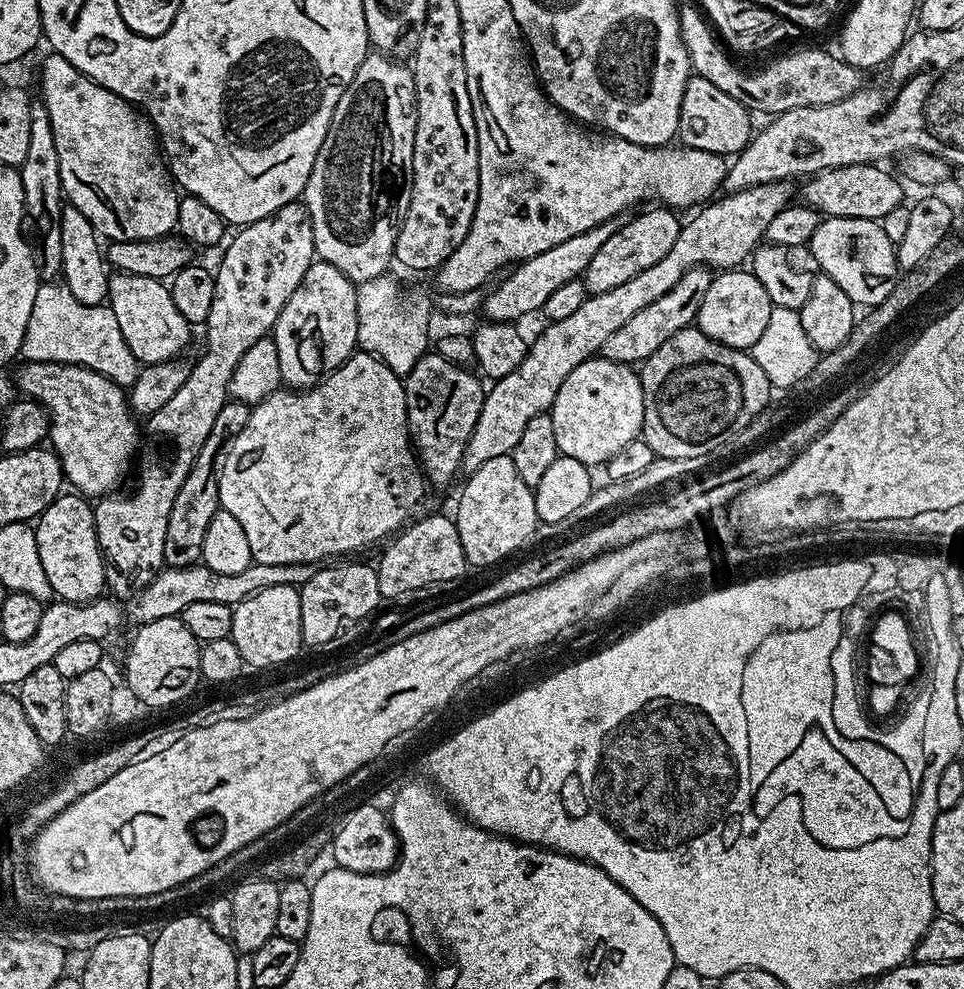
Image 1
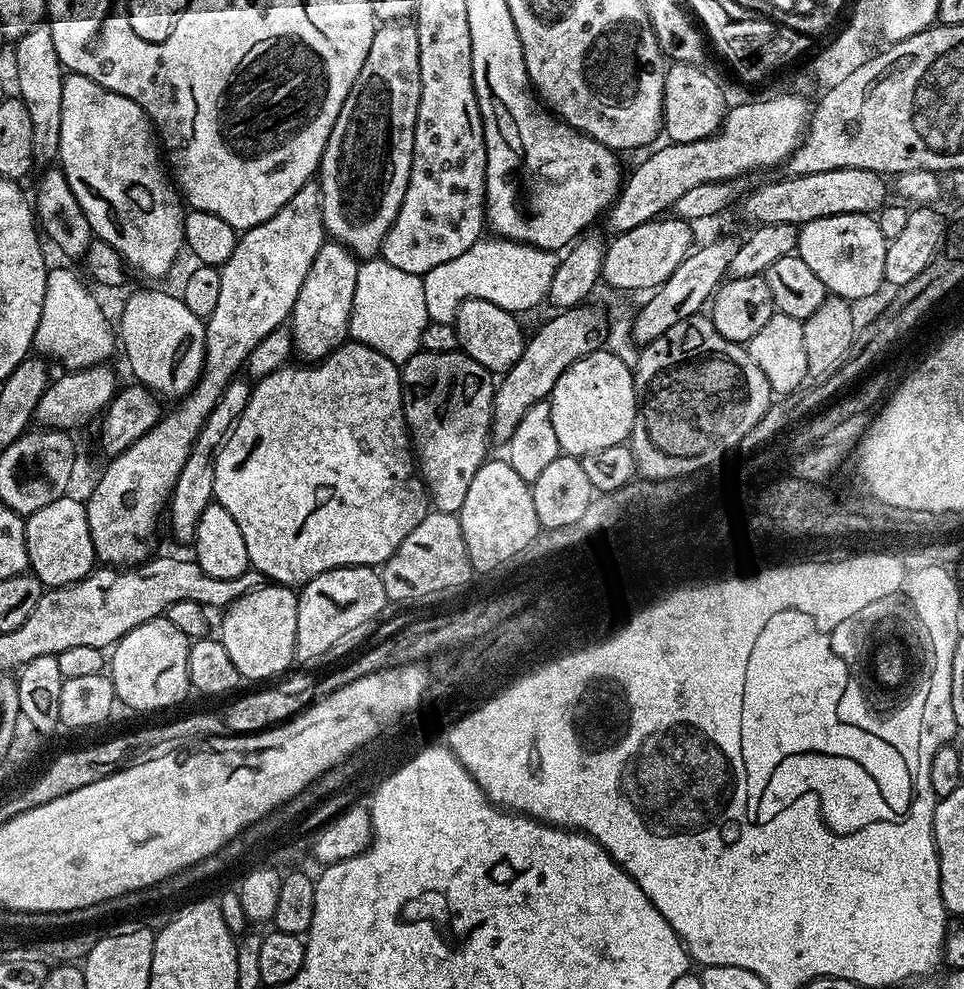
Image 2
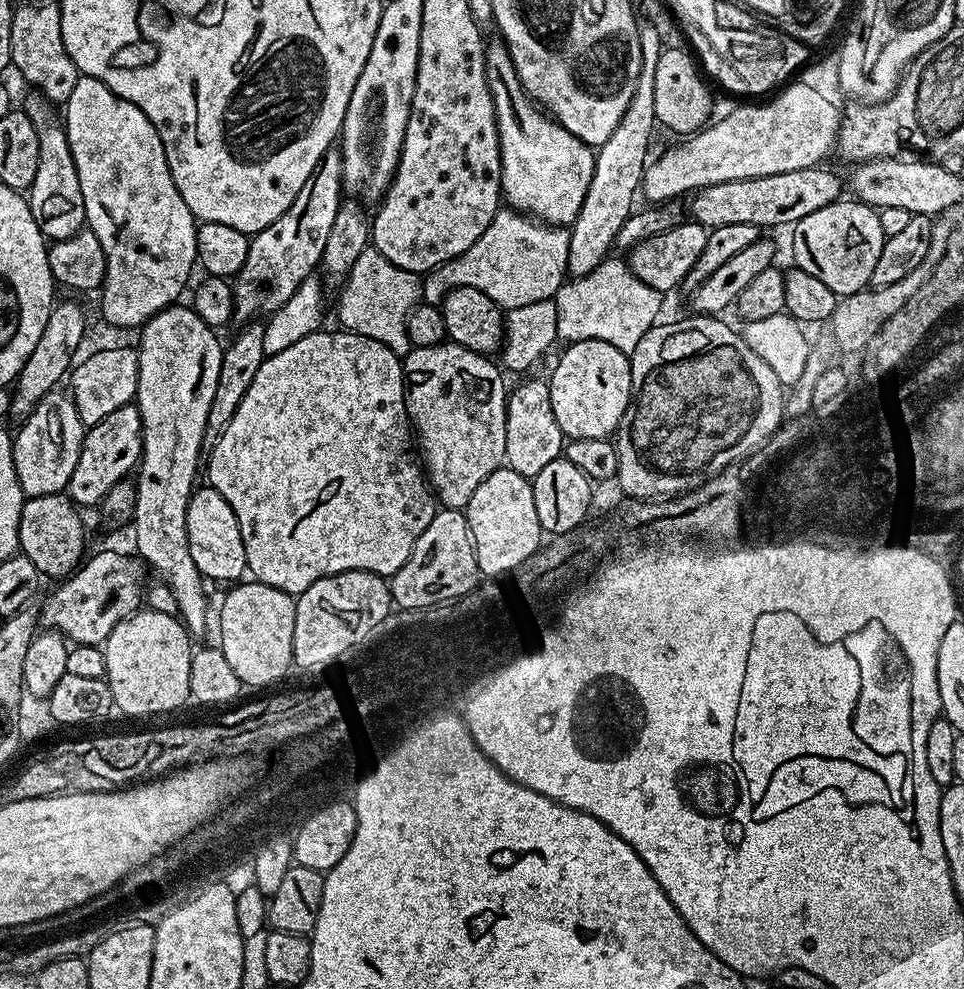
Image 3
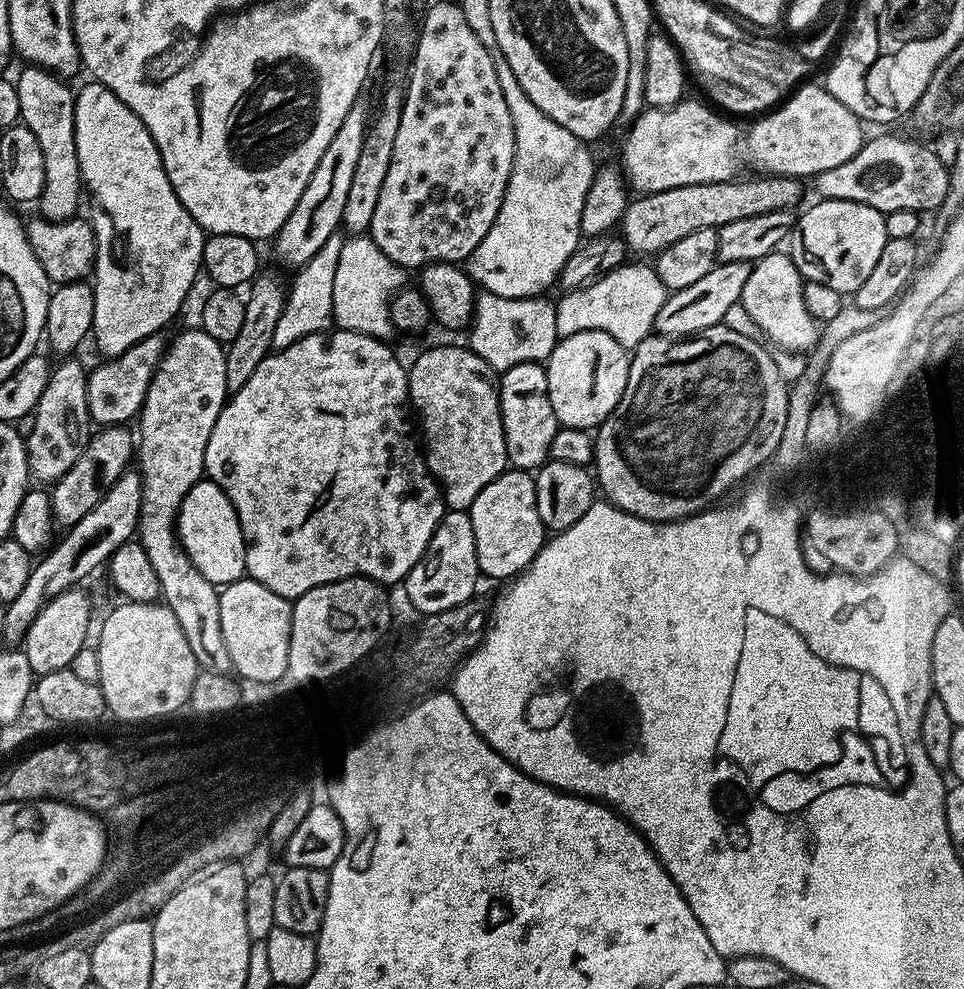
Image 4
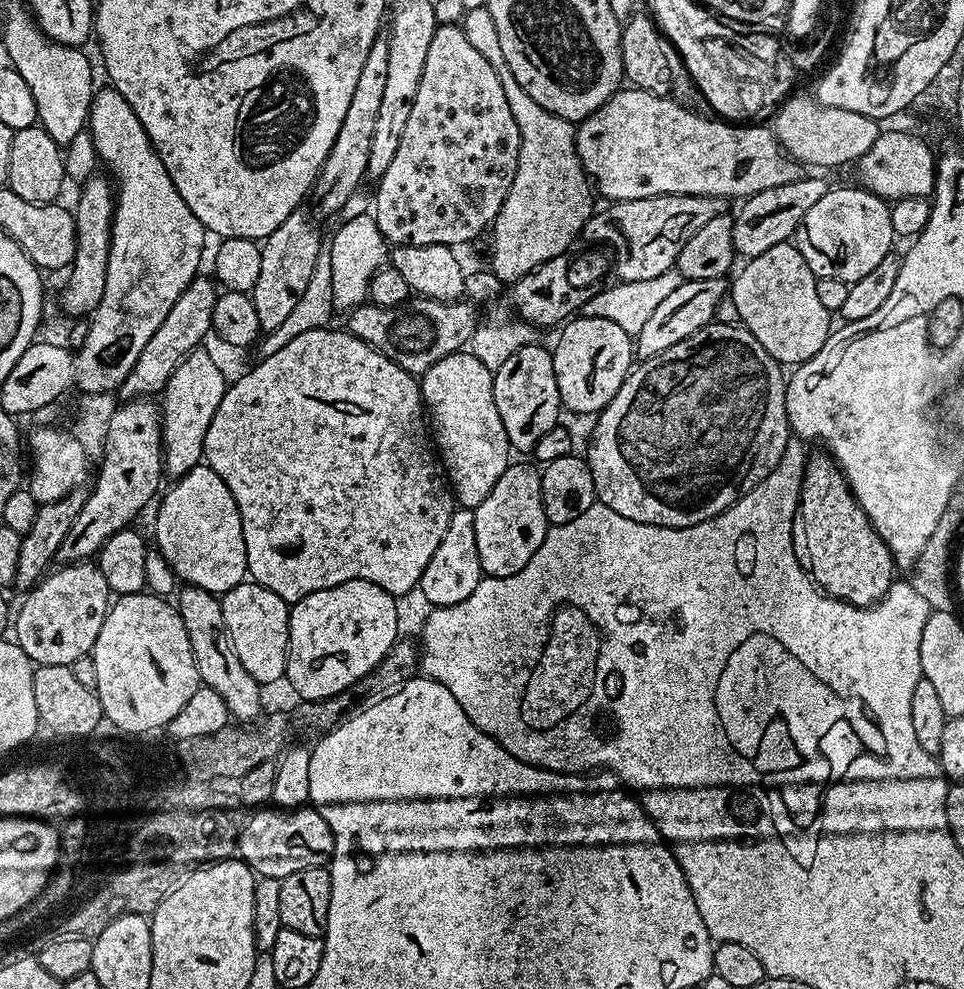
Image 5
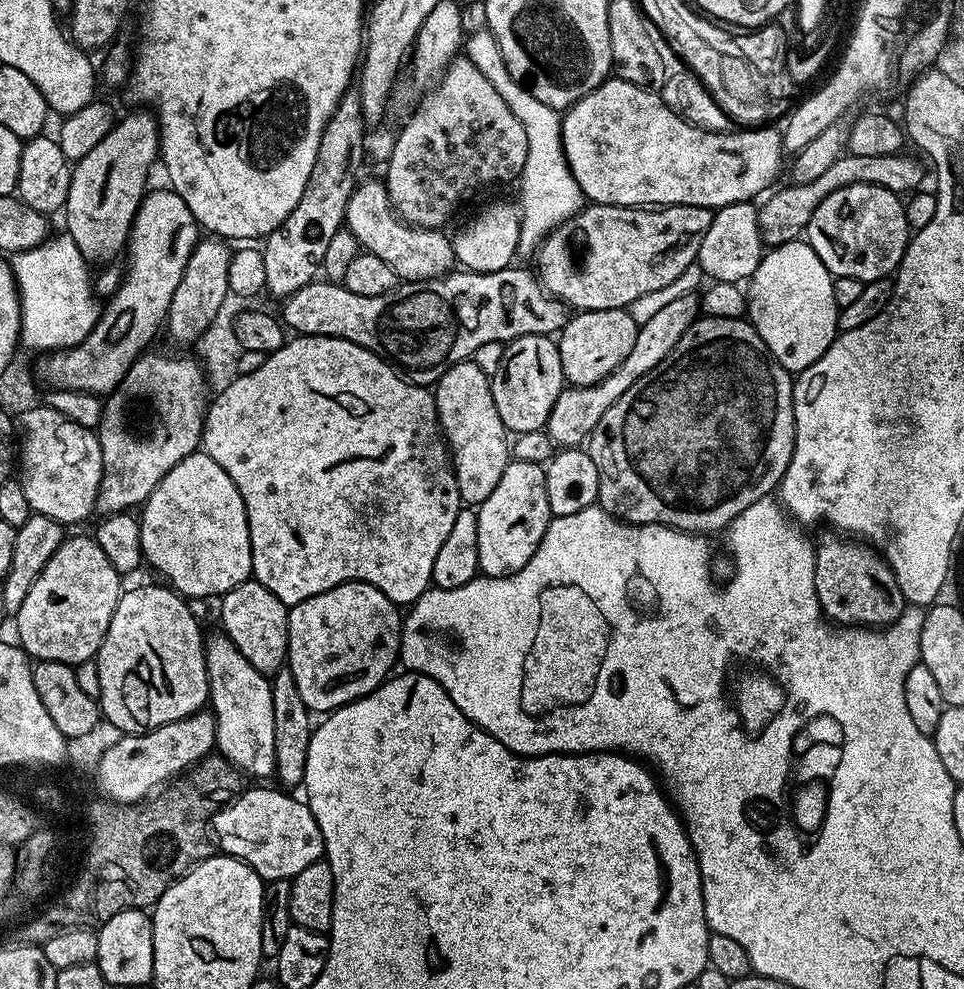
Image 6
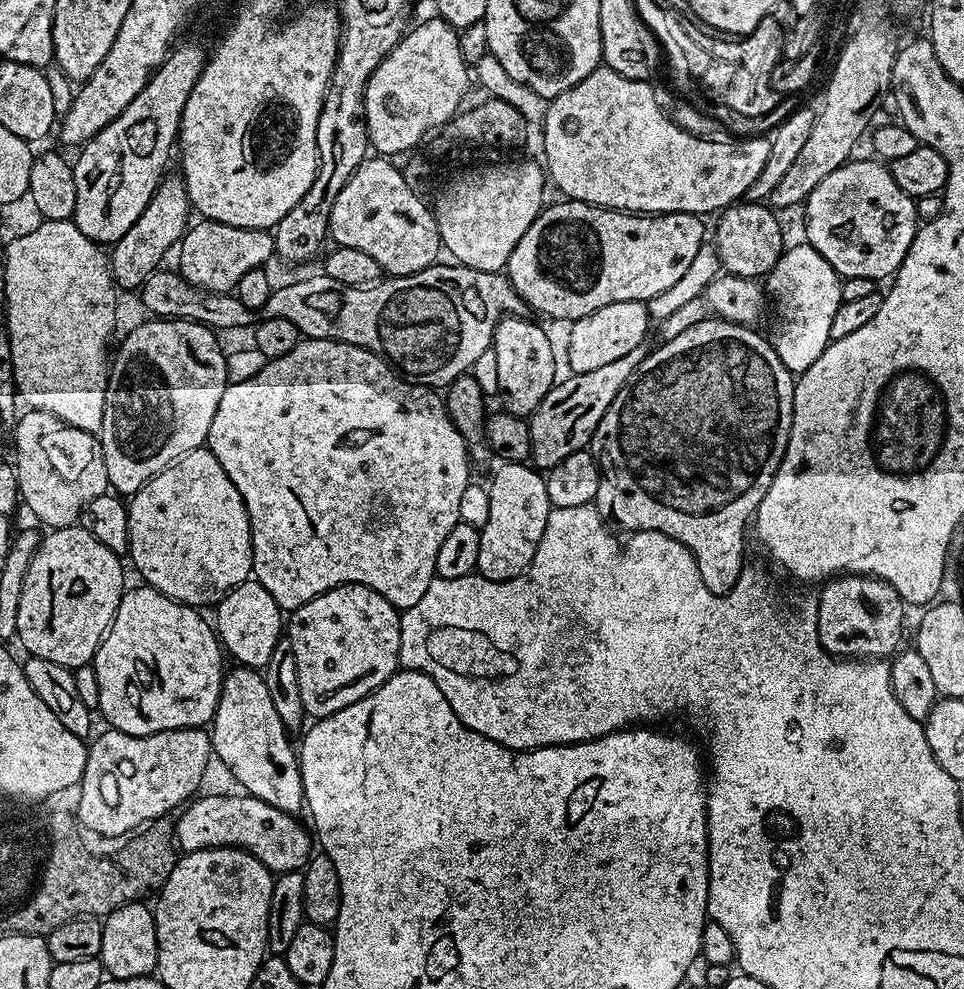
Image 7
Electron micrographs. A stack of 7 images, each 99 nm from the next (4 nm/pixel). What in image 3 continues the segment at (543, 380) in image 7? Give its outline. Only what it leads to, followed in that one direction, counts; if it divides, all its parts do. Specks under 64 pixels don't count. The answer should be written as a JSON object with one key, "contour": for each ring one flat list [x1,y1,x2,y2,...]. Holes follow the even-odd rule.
{"contour":[[528,380,513,387,509,393,505,463,528,479,535,477,550,462,559,459,566,442,566,437,554,418,548,385,547,381]]}

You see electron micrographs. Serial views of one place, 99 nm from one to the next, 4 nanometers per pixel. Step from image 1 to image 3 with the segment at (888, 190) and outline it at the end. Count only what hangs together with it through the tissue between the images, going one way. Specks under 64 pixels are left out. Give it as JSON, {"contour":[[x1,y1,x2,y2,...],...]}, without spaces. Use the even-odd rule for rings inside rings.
{"contour":[[826,167,786,170,786,174,766,174,758,178,706,186,691,197,691,219,709,230,741,222,761,230,772,228,775,224,794,225,806,218,806,214,814,214,814,210,822,210,822,206,830,206,841,199,840,180]]}

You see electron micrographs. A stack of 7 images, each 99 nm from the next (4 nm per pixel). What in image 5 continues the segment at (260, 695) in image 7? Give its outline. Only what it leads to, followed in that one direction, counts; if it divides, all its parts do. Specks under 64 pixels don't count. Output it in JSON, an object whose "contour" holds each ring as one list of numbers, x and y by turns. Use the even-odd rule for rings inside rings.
{"contour":[[191,586,181,587,178,615,184,623,184,632,190,638,192,662,199,683,212,688,226,702,229,717,236,722,252,722,261,715,260,692,262,686,250,674,246,674,246,666,238,662,228,640,228,630,224,627,224,611,217,593,207,592]]}

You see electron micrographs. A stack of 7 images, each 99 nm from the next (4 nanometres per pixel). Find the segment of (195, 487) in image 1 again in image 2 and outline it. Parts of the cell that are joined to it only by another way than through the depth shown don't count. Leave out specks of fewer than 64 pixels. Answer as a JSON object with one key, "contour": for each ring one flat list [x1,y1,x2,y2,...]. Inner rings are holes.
{"contour":[[243,379,231,380,226,386,226,390,222,390,222,398,218,398,218,406,214,406,214,410,210,410,210,418,206,418,206,422,201,426,198,438,190,450,190,458,186,458,186,466,182,466,182,474,178,474,178,482,172,487,170,501,166,506,166,516,169,516,168,524,172,527,172,536,180,544,191,545,195,541,198,518,202,514,202,510,208,504,213,503,216,455,220,452,220,447,227,442,238,418,242,418,242,410,246,410,246,402,250,402,253,385,247,379,244,379,245,381]]}

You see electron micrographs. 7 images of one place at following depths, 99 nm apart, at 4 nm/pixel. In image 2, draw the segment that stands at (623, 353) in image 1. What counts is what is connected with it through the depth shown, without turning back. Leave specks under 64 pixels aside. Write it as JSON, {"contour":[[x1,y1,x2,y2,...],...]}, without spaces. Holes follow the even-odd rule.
{"contour":[[724,236,721,240,712,240,709,244,702,245,701,248,700,245,693,247,678,270,674,270,674,274,670,274,670,278,666,278,666,282,649,295,652,297,641,306,640,313,631,317,632,339,636,344,643,346,654,342,654,338,666,334,670,326,691,316,701,315,715,296,716,289,728,276,730,262,734,259,734,254,738,254,739,245,737,237]]}

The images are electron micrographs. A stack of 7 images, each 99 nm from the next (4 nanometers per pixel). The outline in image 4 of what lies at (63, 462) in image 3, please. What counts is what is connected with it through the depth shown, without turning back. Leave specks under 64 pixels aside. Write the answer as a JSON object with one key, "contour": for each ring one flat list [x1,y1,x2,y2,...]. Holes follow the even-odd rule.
{"contour":[[63,357,63,361,51,369,46,389,36,403,36,410,32,416,32,430,26,436,29,473,46,484,59,480,70,470,87,446,92,433,87,400,88,372,76,358,78,357]]}

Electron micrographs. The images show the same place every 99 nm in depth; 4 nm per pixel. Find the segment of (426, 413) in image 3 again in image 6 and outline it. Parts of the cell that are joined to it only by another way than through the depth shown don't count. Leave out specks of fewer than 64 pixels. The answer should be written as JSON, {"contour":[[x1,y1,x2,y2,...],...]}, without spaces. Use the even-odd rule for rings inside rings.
{"contour":[[472,358,450,366,450,370,446,370,446,374,442,374,434,385,440,431,444,433,450,449,458,494,461,501,468,506,479,506,486,502,486,498,490,498,510,459,510,432,504,428,498,416,491,386,490,376]]}

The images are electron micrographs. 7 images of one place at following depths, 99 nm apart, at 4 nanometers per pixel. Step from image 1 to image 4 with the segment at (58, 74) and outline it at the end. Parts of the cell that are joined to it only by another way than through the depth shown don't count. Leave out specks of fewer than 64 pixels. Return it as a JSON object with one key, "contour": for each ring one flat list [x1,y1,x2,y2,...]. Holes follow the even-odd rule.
{"contour":[[88,82,88,85,81,92,80,90,77,91,75,101,74,138,77,140,78,166,80,167,83,187,86,189,87,195,88,192,92,195,90,223,92,232,96,236,94,284,98,289,98,299,94,302,94,322,90,336,93,341,96,339,96,348,102,354,100,356,109,358,122,355,124,351,129,350,138,342,142,342,142,338,157,335,161,330,164,330,160,328,166,327,179,314,180,307,183,306,184,299,187,298,188,291,191,290,192,283,196,280,196,275,201,275,206,233,198,221,188,213,186,206,182,206,182,202,178,202,178,194,174,194,174,186,170,182,170,178,166,178,166,170,162,166,158,146,154,142,150,130,146,130,146,126,138,118,138,114,134,114,134,110,130,110,130,106,126,106,126,102,122,102,122,98,118,98,118,94,114,94,106,85,95,82]]}

